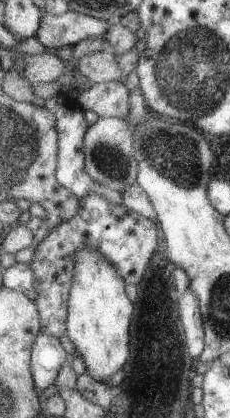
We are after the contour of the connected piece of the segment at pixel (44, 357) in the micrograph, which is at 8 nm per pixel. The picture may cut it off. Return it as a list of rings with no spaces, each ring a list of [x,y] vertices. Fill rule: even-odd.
[[[39,332],[31,349],[31,373],[38,395],[56,383],[59,371],[67,363],[67,353],[59,339]]]

